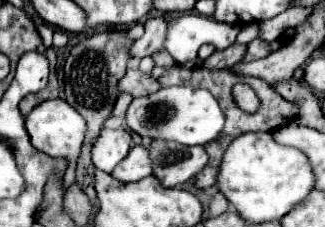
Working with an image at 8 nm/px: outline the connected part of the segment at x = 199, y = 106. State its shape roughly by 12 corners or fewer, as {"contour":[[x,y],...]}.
{"contour":[[163,87],[125,115],[141,137],[207,145],[225,125],[207,89]]}

